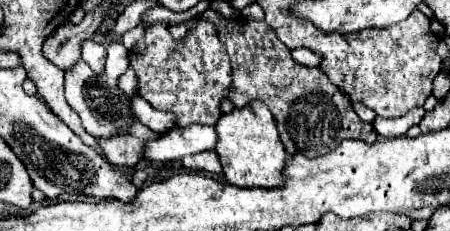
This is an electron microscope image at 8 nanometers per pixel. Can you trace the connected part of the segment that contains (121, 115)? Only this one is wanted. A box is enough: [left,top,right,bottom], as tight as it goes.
[66,41,132,137]

